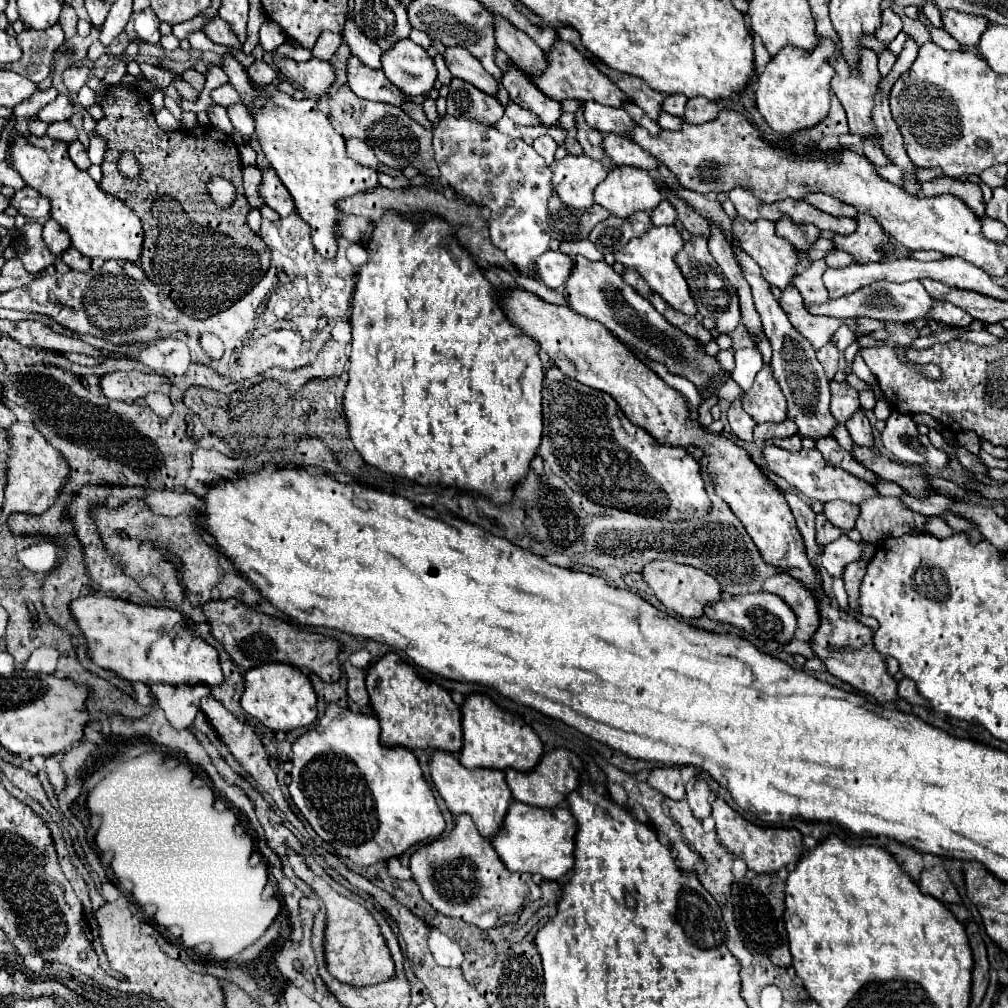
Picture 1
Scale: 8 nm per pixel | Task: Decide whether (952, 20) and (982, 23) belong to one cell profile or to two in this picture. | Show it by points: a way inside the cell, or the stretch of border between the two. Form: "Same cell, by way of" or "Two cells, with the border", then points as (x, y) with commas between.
Same cell, by way of (952, 29)

